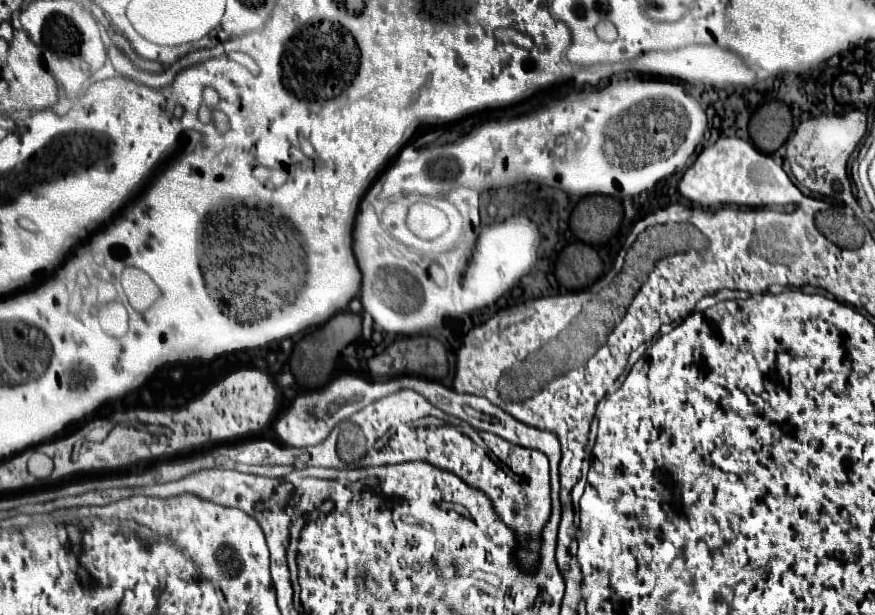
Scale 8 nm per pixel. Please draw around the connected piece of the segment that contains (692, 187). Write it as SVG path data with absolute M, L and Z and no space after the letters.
M722 137L714 145L706 147L684 173L678 189L688 201L698 203L700 207L774 207L790 203L800 205L804 199L800 189L770 155L760 153L750 139L740 137Z

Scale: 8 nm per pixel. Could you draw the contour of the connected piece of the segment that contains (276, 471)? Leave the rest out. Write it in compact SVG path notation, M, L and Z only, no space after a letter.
M264 465L264 467L244 467L244 473L264 475L264 477L284 477L294 471L294 465Z

